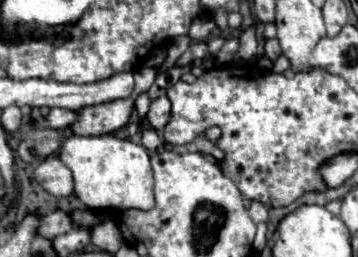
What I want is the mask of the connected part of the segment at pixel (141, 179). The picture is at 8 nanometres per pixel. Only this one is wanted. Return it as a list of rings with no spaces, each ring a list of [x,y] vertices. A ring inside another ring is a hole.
[[[113,134],[107,136],[71,136],[65,140],[65,164],[73,172],[75,196],[91,210],[151,210],[155,206],[153,194],[153,170],[149,164],[149,154],[141,144],[133,144],[127,138],[117,138]]]

